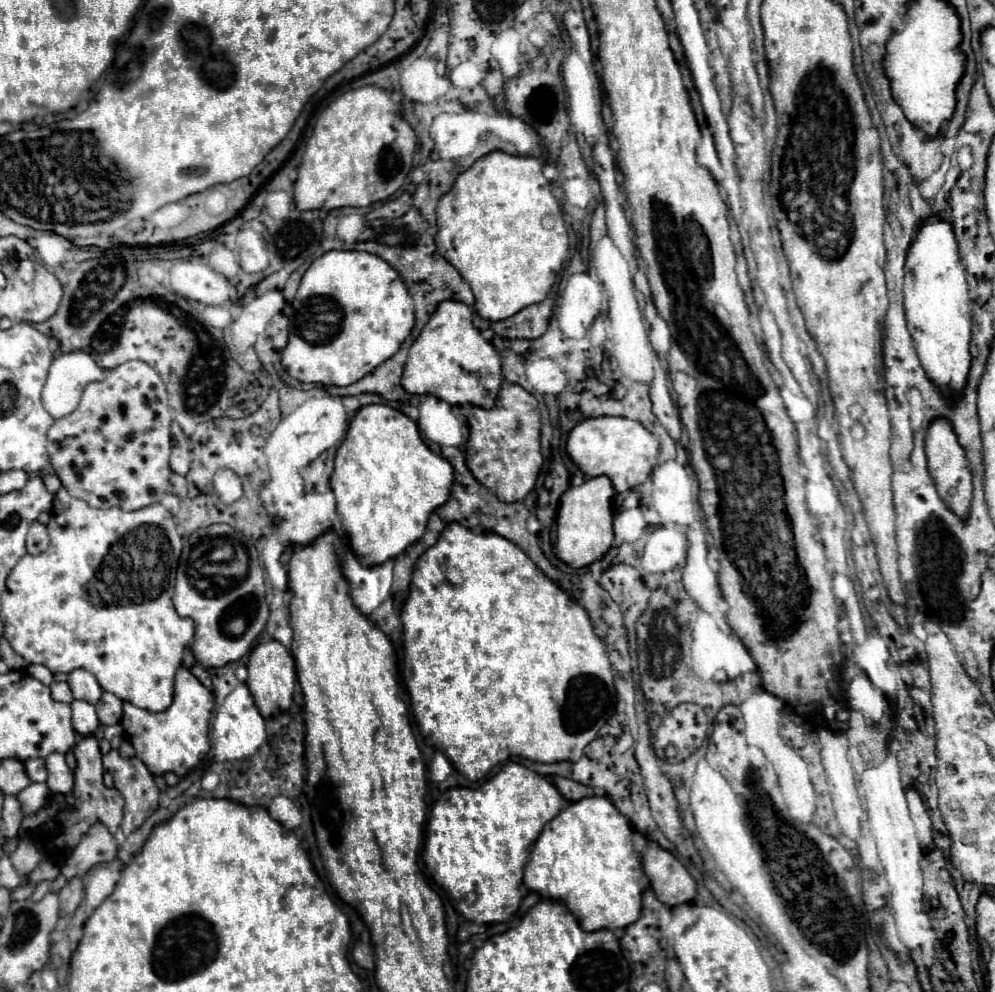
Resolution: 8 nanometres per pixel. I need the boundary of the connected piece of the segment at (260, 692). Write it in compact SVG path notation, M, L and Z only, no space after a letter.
M268 641L260 643L249 653L248 659L248 679L246 685L262 713L262 717L270 719L276 717L292 705L292 695L294 695L294 685L296 685L296 665L290 655L290 651L278 643L278 641Z

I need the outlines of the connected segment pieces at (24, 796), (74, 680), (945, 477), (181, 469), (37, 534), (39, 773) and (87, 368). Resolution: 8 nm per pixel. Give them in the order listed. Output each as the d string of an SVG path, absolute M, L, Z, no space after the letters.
M30 783L22 793L18 793L18 799L22 803L24 815L32 815L48 803L50 791L44 783Z
M74 669L70 675L68 675L68 685L72 689L72 695L74 699L82 699L82 701L88 701L88 703L96 703L102 695L102 687L98 685L96 677L92 673L88 673L86 669Z
M936 417L930 423L928 433L926 433L926 457L928 457L930 475L936 481L940 497L958 517L966 517L970 509L970 501L972 501L972 469L970 469L970 463L966 459L962 445L958 443L952 423L948 419Z
M172 423L172 455L170 455L170 467L178 475L186 475L190 469L190 439L182 433L178 423Z
M34 523L28 531L28 541L26 541L26 549L30 555L38 555L42 551L46 551L50 545L50 537L48 537L48 529L42 523Z
M28 759L28 761L24 761L24 765L26 765L26 773L28 773L30 781L46 781L44 759Z
M72 351L58 355L48 371L48 379L42 389L44 409L60 419L70 415L82 397L82 391L92 381L102 381L104 369L96 365L96 361L82 351Z

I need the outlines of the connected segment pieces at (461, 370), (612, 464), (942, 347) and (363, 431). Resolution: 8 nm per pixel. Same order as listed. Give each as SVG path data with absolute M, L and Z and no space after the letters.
M442 301L442 305L438 305L438 313L434 313L434 317L430 317L430 321L426 323L426 327L422 329L420 337L412 343L410 353L408 353L408 361L404 367L404 375L402 375L402 387L408 393L428 393L434 395L450 405L478 405L484 409L492 409L496 395L500 391L500 383L502 383L502 363L500 363L500 355L498 351L480 335L480 331L472 325L472 309L460 301Z
M596 417L590 421L578 423L566 441L568 455L588 477L608 475L616 491L628 491L636 485L642 485L658 457L658 441L656 437L638 421L626 417Z
M942 217L924 219L906 253L904 265L904 309L914 347L926 375L934 385L958 393L970 371L970 327L972 299L968 295L966 273L958 253L954 227Z
M388 405L362 407L352 419L348 435L336 451L334 473L330 477L330 485L338 503L338 515L356 559L364 567L374 567L388 559L394 559L408 545L416 543L424 535L432 511L450 499L452 481L452 465L426 447L420 437L418 425L408 415Z

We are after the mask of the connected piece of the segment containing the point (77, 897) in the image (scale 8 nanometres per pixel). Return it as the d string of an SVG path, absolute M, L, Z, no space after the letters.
M72 877L68 879L68 883L60 889L58 897L60 897L60 915L72 915L76 911L76 907L82 901L82 879L80 877Z

